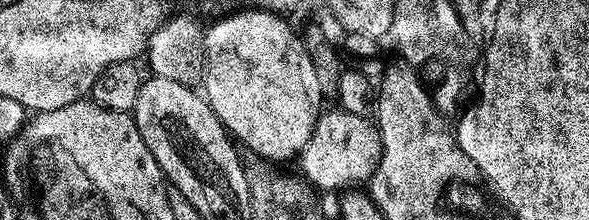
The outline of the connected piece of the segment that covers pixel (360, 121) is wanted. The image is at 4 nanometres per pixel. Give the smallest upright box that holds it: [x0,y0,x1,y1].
[300,109,381,192]

